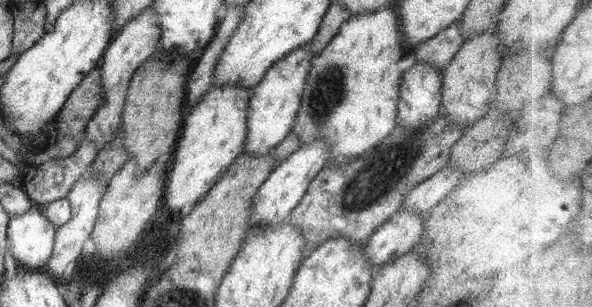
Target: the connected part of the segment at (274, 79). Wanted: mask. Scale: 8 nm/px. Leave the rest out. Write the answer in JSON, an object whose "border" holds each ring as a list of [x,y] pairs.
{"border":[[[312,41],[292,50],[279,62],[273,63],[262,79],[251,91],[248,100],[246,121],[246,146],[242,155],[266,155],[282,143],[292,132],[296,114],[315,53],[311,50]]]}

